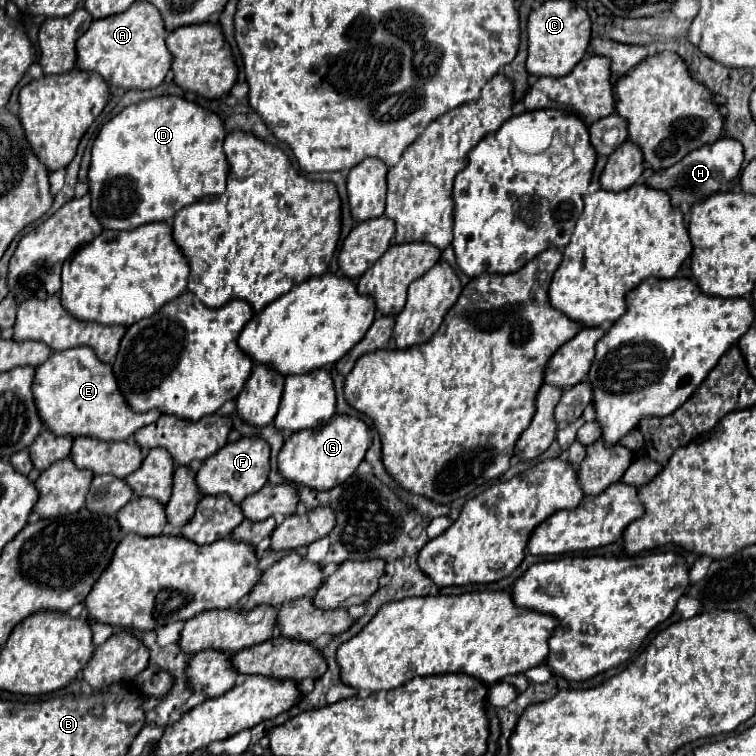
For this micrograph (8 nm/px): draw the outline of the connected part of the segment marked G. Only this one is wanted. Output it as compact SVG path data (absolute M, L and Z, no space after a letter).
M334 414L332 420L322 428L300 430L292 434L278 454L278 470L288 482L306 484L314 490L330 490L354 474L354 470L364 460L370 444L372 436L364 420L356 416Z

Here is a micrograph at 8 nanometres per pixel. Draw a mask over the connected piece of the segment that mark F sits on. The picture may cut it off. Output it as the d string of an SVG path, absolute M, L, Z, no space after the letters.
M240 438L238 442L226 444L214 456L202 462L196 476L196 484L202 494L208 496L228 494L232 502L240 504L246 496L258 492L268 482L268 474L270 474L270 444L262 438Z

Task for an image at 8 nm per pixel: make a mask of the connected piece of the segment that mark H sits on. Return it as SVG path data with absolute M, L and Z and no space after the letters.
M720 138L710 146L692 150L684 160L680 160L678 164L674 164L672 168L664 170L664 172L654 172L646 184L658 190L664 190L670 194L672 204L680 206L682 202L686 206L692 206L696 202L700 202L702 198L706 198L712 192L718 192L720 186L728 180L734 180L742 168L744 162L744 146L738 140L732 138Z

